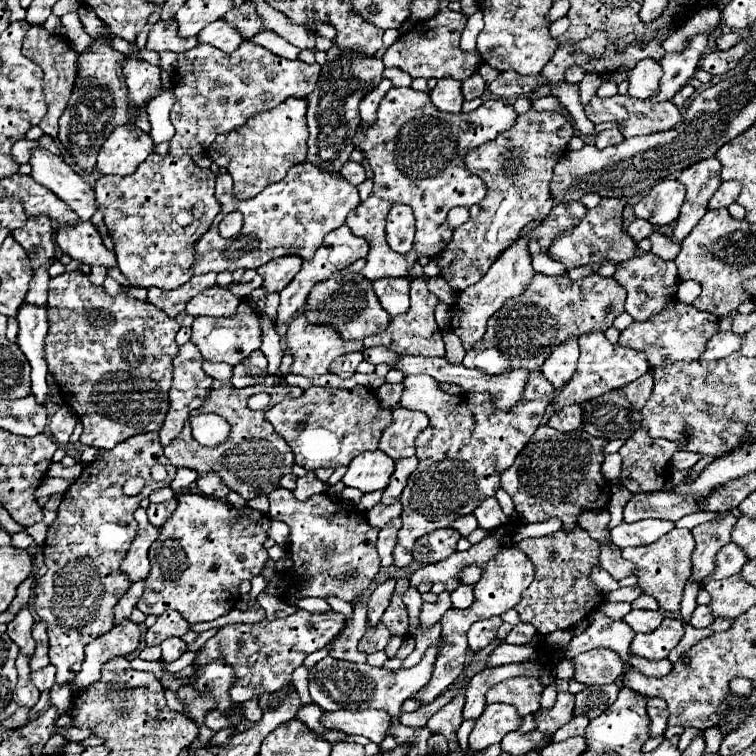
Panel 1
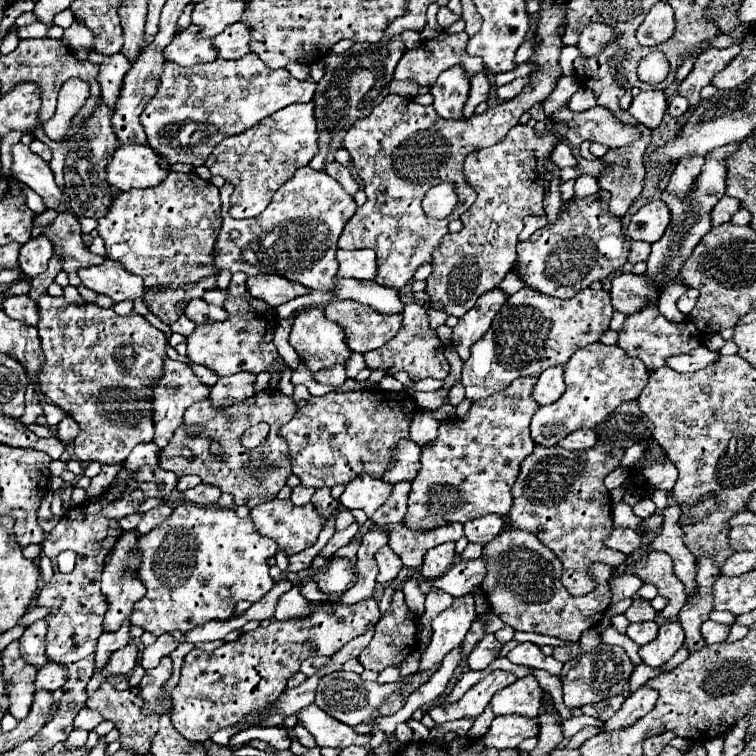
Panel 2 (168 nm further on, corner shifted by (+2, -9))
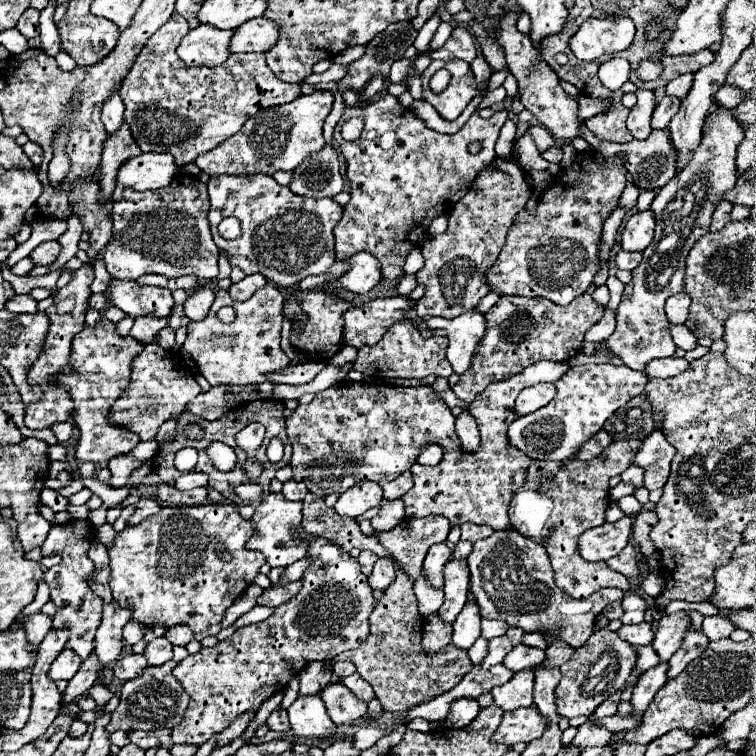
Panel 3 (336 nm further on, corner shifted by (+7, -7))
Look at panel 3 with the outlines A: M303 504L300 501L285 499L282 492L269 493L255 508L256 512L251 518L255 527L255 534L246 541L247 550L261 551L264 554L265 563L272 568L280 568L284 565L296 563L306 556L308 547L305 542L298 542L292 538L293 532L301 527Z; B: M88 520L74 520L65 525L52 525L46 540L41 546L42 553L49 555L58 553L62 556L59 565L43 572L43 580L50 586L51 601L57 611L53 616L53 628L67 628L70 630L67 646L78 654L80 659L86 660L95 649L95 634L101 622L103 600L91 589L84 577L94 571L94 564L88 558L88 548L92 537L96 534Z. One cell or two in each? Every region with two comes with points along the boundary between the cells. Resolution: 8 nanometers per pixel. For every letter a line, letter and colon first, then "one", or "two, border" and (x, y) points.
A: one
B: one

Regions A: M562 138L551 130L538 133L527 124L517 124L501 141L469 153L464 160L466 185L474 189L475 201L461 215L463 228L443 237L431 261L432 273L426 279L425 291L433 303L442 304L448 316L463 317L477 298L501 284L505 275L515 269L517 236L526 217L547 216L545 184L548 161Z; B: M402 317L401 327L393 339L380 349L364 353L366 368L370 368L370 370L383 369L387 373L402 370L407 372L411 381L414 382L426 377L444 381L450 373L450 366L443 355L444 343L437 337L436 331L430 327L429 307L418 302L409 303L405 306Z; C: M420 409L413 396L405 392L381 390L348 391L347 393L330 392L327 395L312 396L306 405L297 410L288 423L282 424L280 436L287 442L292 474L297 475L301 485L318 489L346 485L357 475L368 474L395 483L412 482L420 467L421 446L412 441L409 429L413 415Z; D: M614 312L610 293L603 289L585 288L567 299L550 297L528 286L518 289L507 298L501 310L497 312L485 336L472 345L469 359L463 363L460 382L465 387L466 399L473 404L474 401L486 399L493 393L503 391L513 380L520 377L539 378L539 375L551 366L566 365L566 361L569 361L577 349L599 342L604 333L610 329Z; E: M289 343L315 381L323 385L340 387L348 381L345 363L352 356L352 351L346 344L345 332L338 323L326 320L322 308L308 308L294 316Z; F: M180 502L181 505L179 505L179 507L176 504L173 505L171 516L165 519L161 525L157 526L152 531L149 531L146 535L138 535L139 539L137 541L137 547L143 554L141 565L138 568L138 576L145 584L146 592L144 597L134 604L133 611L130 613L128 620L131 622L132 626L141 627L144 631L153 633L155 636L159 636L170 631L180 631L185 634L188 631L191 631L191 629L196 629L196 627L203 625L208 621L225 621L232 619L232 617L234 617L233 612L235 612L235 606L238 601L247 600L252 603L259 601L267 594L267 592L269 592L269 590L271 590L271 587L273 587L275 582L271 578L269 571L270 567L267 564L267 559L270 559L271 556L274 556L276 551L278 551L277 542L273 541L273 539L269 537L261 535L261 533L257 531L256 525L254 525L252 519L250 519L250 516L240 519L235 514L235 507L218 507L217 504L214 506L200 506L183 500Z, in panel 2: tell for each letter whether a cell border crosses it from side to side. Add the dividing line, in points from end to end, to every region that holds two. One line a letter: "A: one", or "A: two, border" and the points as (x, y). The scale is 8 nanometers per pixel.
A: one
B: one
C: two, border (409, 437), (402, 437), (389, 451), (391, 459), (382, 477)
D: one
E: two, border (343, 364), (335, 363), (323, 368), (315, 376)
F: one

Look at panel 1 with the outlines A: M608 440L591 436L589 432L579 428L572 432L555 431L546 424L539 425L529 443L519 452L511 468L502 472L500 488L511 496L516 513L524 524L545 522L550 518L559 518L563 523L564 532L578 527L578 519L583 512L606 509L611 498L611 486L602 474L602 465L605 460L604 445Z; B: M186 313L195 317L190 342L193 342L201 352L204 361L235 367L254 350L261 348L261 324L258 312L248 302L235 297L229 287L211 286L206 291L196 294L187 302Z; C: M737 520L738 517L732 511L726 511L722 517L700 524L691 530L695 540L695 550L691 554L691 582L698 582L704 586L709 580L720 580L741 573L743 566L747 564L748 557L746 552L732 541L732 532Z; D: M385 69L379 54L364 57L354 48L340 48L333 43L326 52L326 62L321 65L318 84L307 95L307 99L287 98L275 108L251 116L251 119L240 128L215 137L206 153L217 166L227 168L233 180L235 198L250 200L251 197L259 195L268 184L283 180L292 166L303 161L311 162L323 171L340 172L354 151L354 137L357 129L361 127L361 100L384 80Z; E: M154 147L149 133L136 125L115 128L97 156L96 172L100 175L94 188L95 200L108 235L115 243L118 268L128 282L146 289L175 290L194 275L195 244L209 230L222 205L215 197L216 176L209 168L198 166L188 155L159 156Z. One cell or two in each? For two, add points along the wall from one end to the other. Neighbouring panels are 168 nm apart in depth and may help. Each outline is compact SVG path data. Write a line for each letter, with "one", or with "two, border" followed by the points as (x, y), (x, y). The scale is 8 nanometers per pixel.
A: one
B: two, border (240, 301), (234, 313), (230, 316), (212, 317), (209, 315), (199, 315), (195, 317)
C: two, border (732, 541), (729, 541), (715, 555), (714, 570), (702, 583)
D: two, border (306, 99), (307, 130), (306, 160)
E: two, border (153, 151), (135, 171), (127, 175), (100, 175)

